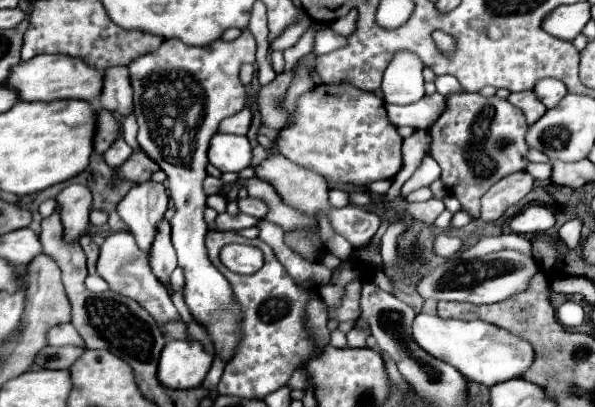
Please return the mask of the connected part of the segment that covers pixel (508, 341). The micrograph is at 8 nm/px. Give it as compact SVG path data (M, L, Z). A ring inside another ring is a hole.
M419 313L413 319L411 329L413 329L413 341L423 351L453 365L469 381L477 381L477 383L483 383L487 387L501 383L501 381L507 381L507 379L521 377L533 361L533 349L527 341L507 333L505 329L489 325L485 321L441 319L437 315Z

